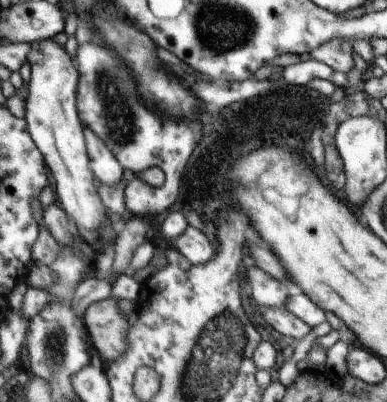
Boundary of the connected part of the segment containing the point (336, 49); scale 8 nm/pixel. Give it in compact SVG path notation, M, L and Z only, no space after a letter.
M332 39L308 52L310 58L324 63L336 72L346 73L354 67L353 50L348 41Z

